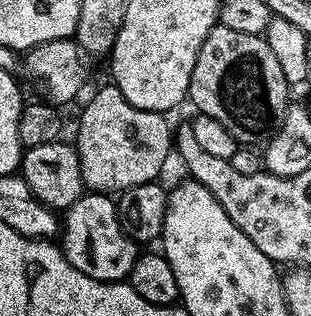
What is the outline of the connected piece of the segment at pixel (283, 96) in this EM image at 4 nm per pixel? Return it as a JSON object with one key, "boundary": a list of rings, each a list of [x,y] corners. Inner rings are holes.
{"boundary":[[[215,25],[204,45],[200,45],[188,99],[198,106],[201,114],[227,127],[240,145],[265,145],[285,120],[286,108],[292,103],[290,91],[292,87],[286,82],[284,69],[280,69],[276,53],[272,53],[262,35],[236,33],[236,29]]]}

